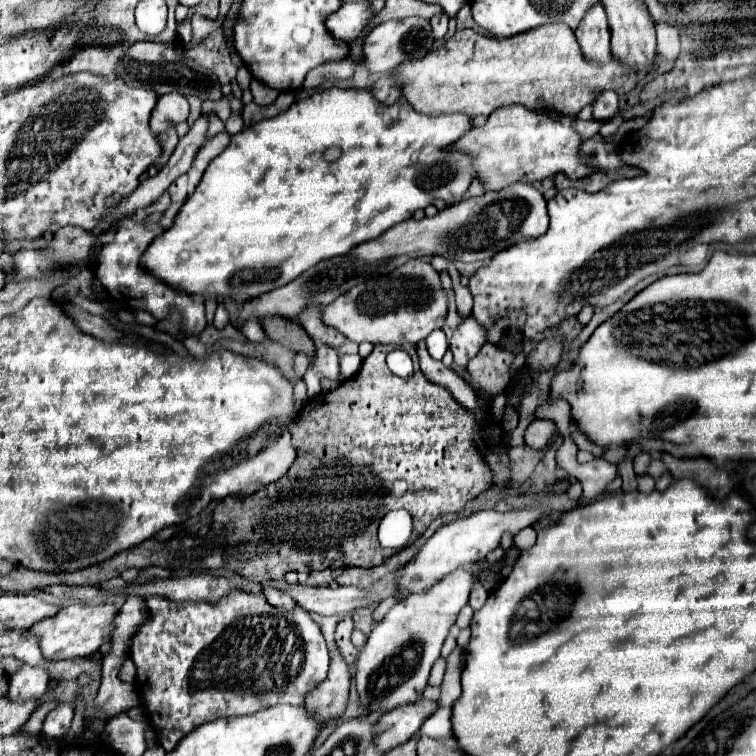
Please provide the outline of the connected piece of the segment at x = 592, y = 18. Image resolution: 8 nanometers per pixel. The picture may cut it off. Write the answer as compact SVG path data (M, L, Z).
M601 2L593 4L587 14L583 16L579 28L575 30L575 36L581 44L583 54L589 60L597 60L597 62L607 62L611 56L611 48L609 48L609 40L611 40L611 32L609 32L609 22L607 22L607 14Z

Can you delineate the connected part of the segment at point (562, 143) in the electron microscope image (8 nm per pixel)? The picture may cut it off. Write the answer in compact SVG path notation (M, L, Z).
M503 106L497 108L485 124L475 126L465 136L459 138L451 148L461 152L471 152L475 158L477 178L485 182L487 190L501 190L515 182L535 182L559 172L567 174L571 180L587 178L595 168L579 164L581 136L573 128L573 120L567 116L555 116L547 112L535 112L525 106Z

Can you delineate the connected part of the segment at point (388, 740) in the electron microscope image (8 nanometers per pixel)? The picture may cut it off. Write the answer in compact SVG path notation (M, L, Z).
M421 696L411 704L403 704L387 714L381 716L379 724L375 726L379 750L389 752L395 746L401 746L409 738L413 738L423 722L437 710L437 700Z

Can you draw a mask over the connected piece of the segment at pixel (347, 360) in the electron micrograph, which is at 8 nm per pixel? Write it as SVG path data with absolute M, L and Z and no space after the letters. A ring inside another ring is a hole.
M341 354L339 368L341 368L341 380L349 380L351 376L355 376L359 372L361 356L359 354Z

